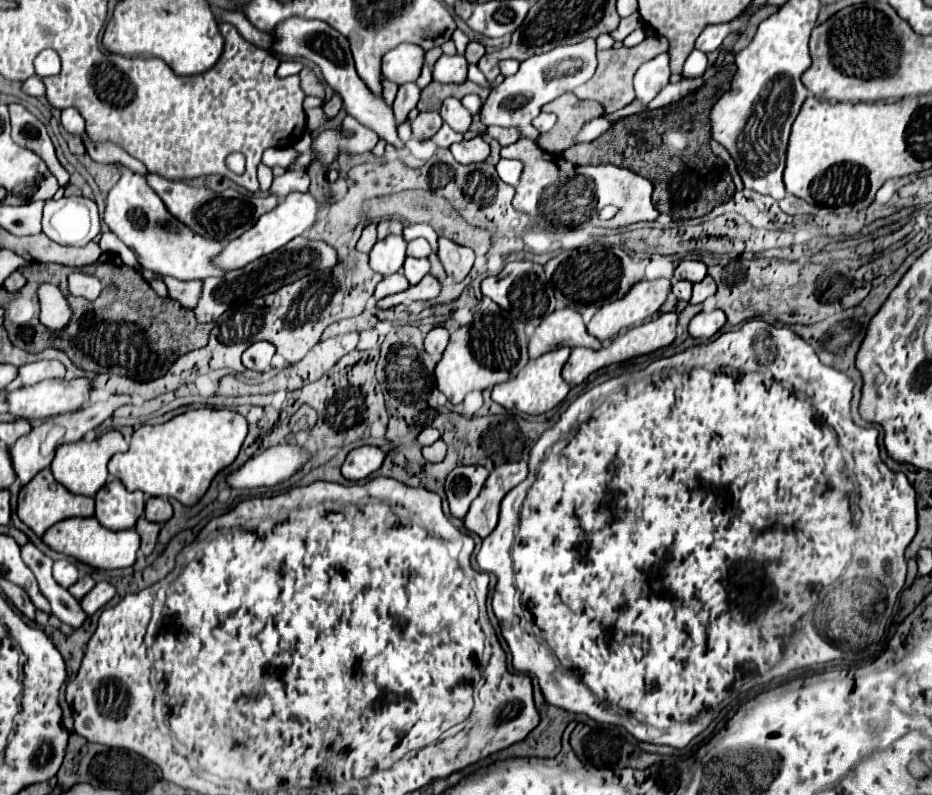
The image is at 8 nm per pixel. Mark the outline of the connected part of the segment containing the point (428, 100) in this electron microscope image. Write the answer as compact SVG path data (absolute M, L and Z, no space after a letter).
M431 82L427 88L421 90L421 98L419 98L417 108L419 108L421 112L423 112L423 110L439 110L439 108L441 108L441 102L443 102L447 96L463 98L463 96L469 94L469 92L481 96L481 100L485 100L487 94L489 94L489 90L479 88L479 86L471 84L471 82L465 82L465 84L459 84L459 86L455 86L455 84L445 84L445 86L441 86L441 84L437 84L437 82Z

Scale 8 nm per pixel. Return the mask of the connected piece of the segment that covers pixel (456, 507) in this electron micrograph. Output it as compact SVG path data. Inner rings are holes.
M457 466L445 482L445 494L451 506L451 516L465 518L469 504L481 492L489 472L483 466Z

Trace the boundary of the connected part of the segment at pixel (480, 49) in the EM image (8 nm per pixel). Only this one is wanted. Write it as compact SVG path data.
M471 41L466 47L465 58L469 64L477 64L485 53L485 47L481 43Z

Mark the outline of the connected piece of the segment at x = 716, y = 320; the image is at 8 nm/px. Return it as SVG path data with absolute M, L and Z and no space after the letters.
M713 310L713 312L699 312L693 316L689 322L689 334L695 340L709 340L723 324L725 324L725 314L723 310Z

